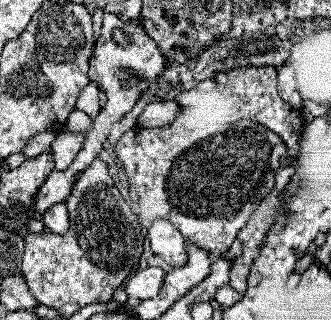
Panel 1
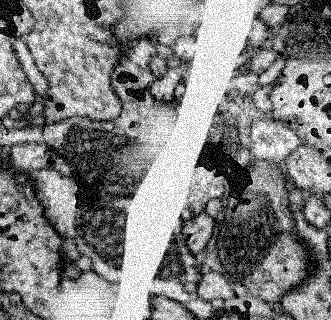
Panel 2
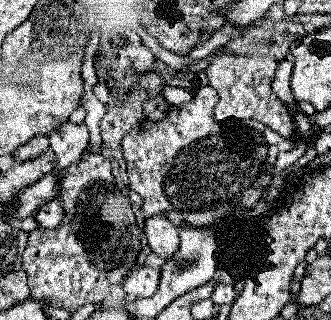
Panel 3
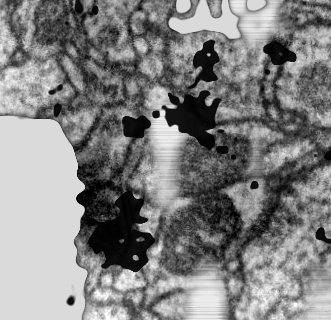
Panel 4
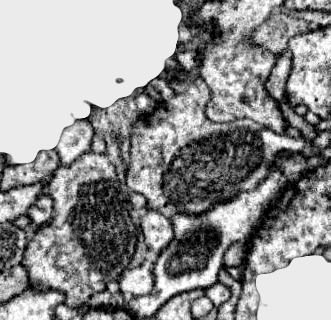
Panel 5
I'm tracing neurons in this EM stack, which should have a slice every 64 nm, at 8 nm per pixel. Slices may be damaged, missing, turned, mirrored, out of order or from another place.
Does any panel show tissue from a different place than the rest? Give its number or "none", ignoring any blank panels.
none

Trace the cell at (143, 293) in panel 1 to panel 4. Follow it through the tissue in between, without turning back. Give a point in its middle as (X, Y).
(131, 278)

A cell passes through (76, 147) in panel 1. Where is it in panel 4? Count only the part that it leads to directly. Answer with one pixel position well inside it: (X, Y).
(70, 131)

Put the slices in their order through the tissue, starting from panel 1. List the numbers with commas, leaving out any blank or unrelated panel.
1, 3, 5, 2, 4

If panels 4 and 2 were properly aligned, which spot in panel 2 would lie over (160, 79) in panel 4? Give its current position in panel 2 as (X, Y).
(154, 73)

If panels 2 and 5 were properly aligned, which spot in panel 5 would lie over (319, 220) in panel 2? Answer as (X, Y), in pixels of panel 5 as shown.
(31, 213)

